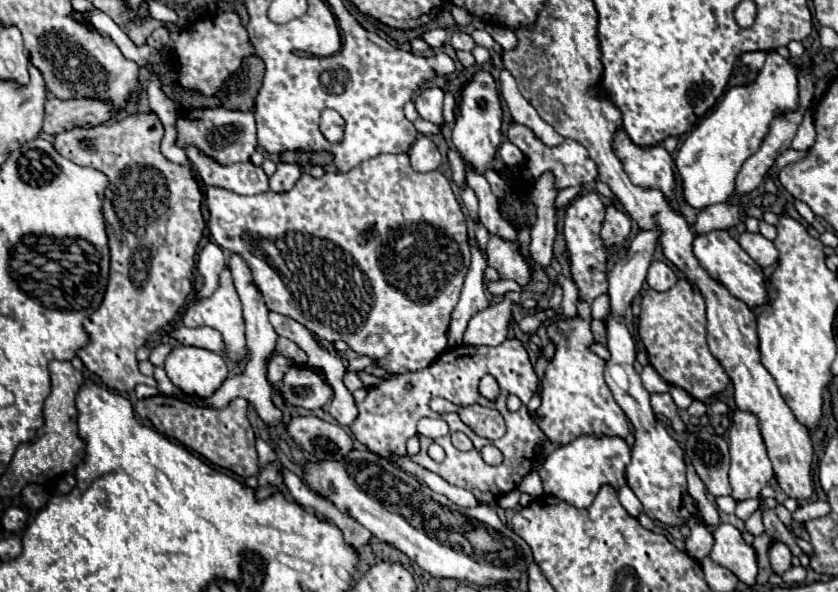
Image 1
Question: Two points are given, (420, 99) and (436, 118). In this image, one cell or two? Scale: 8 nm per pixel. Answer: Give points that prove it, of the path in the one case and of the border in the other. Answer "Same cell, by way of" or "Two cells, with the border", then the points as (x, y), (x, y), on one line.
Same cell, by way of (428, 108)

